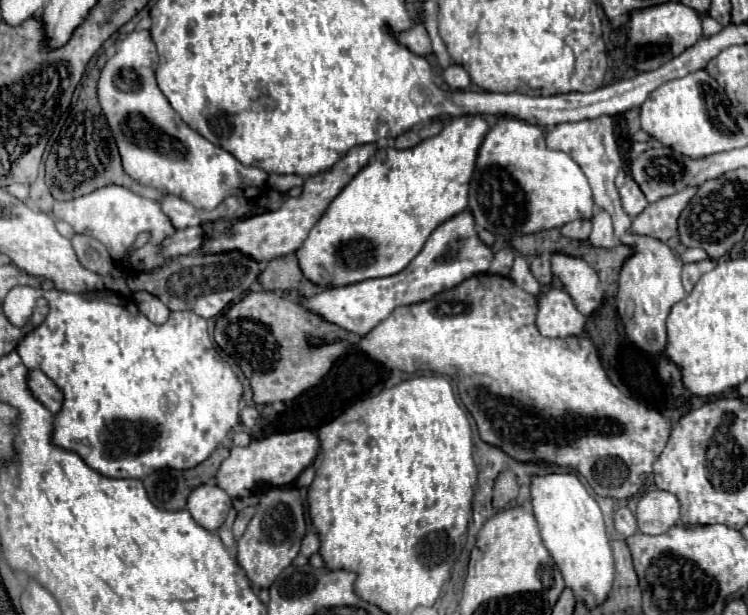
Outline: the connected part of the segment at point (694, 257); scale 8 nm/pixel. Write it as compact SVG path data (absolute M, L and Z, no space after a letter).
M685 249L679 257L683 263L697 263L697 261L703 261L707 257L707 253L703 249Z

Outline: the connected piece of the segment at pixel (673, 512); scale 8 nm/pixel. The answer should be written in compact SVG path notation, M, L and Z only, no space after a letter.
M651 491L637 503L637 527L647 535L667 533L679 521L679 501L667 491Z

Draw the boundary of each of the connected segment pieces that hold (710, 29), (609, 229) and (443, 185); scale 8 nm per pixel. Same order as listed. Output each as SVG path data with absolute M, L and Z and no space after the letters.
M705 15L703 19L701 19L701 25L703 25L703 39L707 39L707 37L711 37L711 35L717 35L717 33L721 33L721 25L715 21L715 19L711 19L709 15Z
M597 211L593 217L593 231L589 235L589 241L595 247L603 247L603 249L611 249L617 245L617 239L613 235L613 225L611 225L611 217L605 211Z
M463 115L455 117L439 135L429 137L411 149L379 149L373 155L373 159L331 201L323 217L317 221L317 225L311 229L309 237L297 251L297 259L299 265L303 265L301 271L305 279L323 289L327 289L325 283L331 283L331 287L335 289L367 279L391 277L401 273L419 255L429 235L441 223L467 209L467 187L471 179L471 167L475 167L475 155L487 129L489 125L481 117Z

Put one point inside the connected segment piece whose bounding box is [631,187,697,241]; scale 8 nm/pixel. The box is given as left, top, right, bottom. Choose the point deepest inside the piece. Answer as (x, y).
(659, 219)

